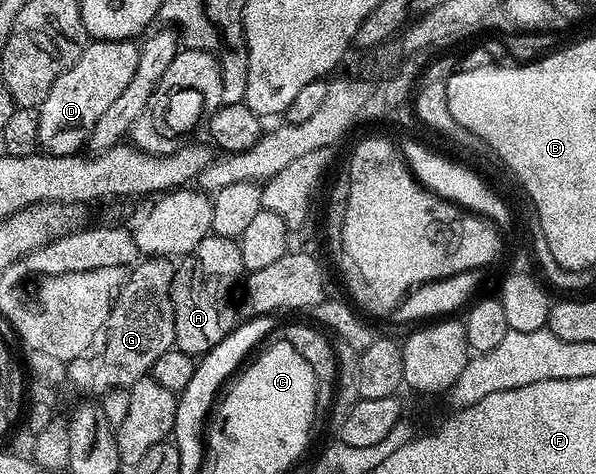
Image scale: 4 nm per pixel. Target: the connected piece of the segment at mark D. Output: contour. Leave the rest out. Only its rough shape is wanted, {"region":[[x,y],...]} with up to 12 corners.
{"region":[[89,41],[38,108],[39,149],[79,155],[139,45]]}

